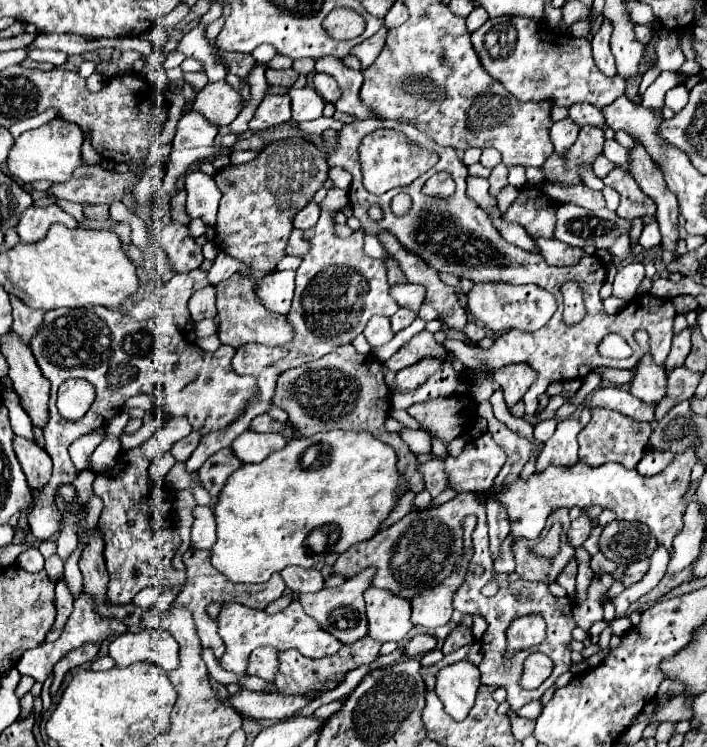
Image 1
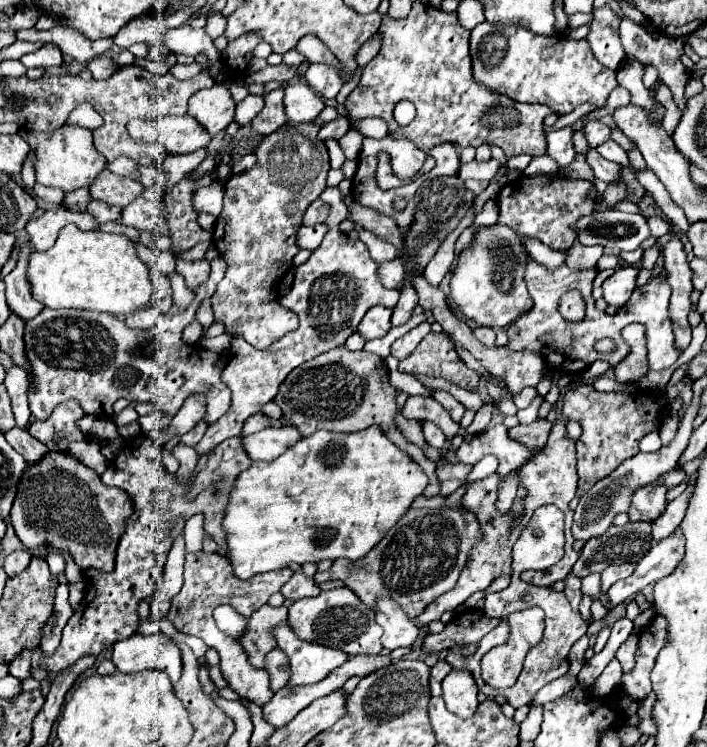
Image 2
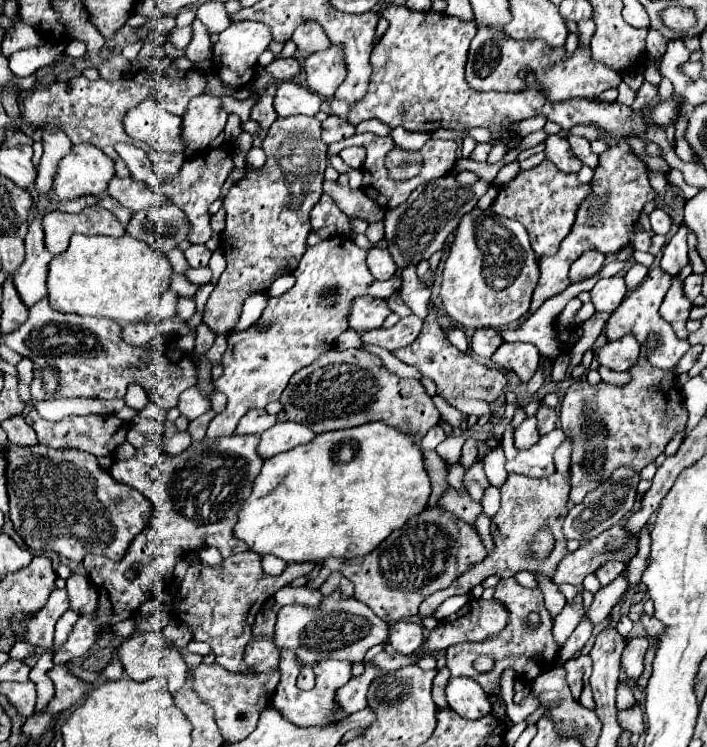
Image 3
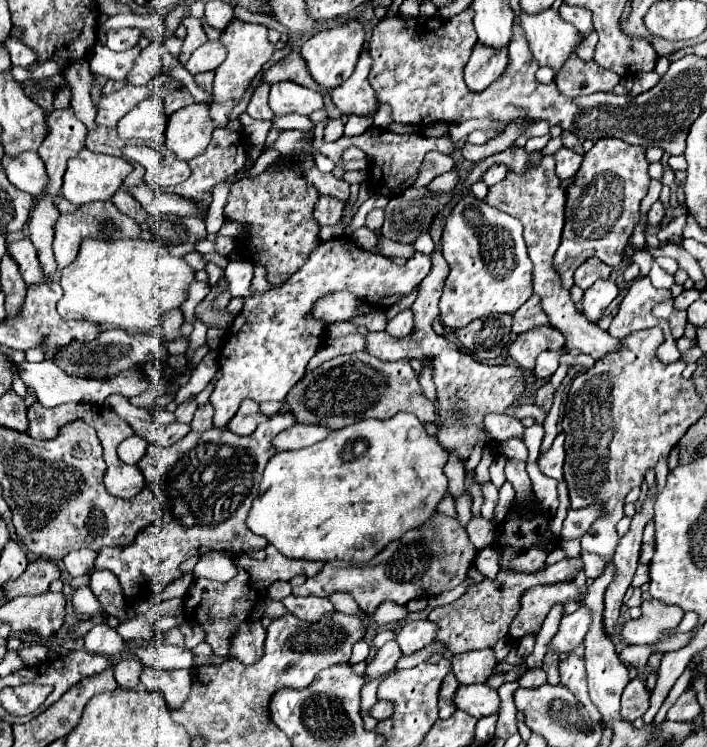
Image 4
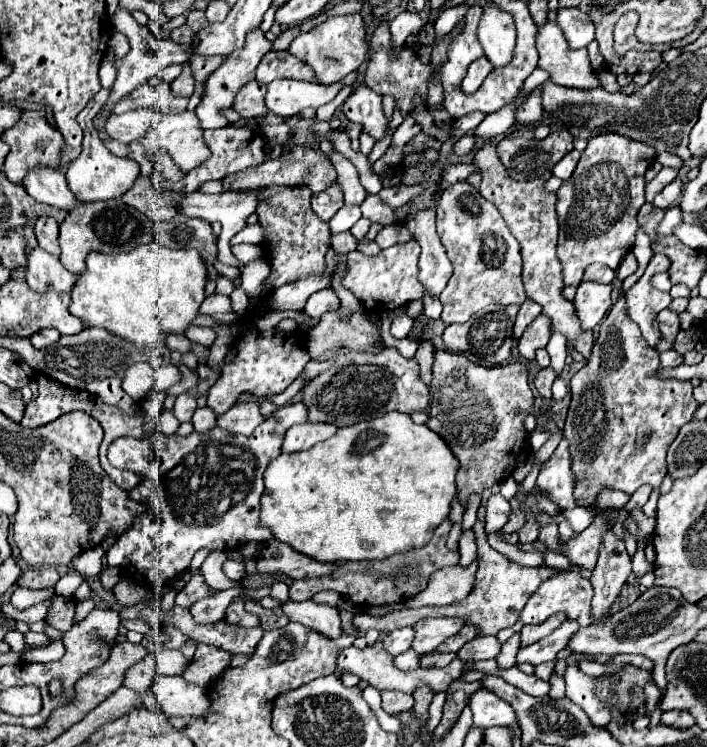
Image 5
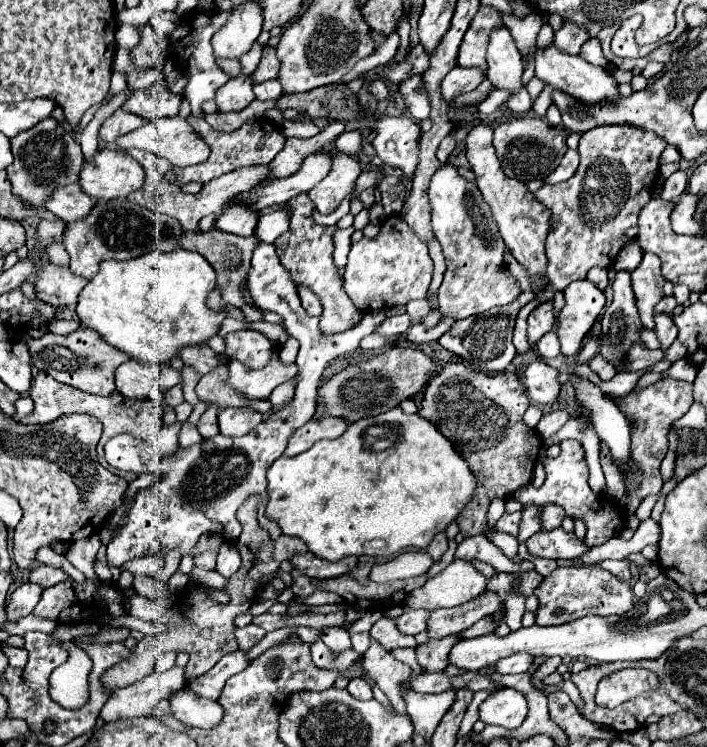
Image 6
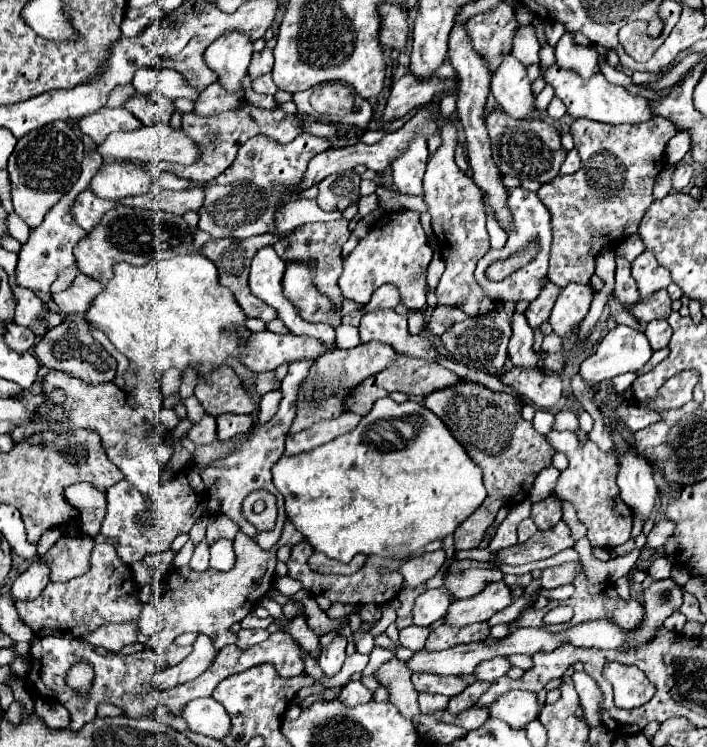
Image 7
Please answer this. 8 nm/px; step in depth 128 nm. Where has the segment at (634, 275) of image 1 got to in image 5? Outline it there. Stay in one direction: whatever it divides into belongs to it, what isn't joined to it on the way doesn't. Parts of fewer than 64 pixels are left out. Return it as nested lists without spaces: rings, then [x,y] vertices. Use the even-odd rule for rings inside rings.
[[[582,282],[578,286],[574,306],[576,306],[576,314],[578,314],[584,330],[592,330],[604,318],[604,314],[610,310],[610,306],[612,306],[610,292],[612,292],[610,284]]]

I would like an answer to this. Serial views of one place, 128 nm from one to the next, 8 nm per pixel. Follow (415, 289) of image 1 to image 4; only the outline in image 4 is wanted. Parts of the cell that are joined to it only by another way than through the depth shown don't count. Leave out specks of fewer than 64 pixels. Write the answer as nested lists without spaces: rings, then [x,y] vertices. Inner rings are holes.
[[[362,226],[362,228],[358,228],[356,232],[354,232],[354,242],[360,246],[360,248],[364,248],[364,250],[368,250],[368,252],[372,252],[374,248],[376,248],[376,244],[378,244],[378,238],[376,238],[376,234],[372,232],[372,230],[368,230],[366,226]]]

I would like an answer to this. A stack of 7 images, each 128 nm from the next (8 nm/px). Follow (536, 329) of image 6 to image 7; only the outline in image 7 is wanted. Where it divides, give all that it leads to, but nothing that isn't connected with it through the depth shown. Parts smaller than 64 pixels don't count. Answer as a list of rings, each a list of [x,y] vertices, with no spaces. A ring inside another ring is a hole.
[[[548,282],[542,288],[540,296],[534,302],[530,302],[530,306],[526,310],[526,318],[528,318],[528,324],[532,328],[538,328],[542,322],[548,320],[548,316],[552,312],[552,304],[556,302],[558,294],[560,294],[560,288],[556,284],[552,284],[552,282]]]

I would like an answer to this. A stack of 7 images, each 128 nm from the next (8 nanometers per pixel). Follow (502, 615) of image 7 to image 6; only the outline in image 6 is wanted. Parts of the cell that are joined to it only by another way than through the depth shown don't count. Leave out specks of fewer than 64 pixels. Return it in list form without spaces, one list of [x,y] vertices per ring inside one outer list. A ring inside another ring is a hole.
[[[482,618],[478,620],[472,628],[466,628],[464,632],[458,634],[458,640],[462,638],[474,638],[474,636],[480,636],[480,634],[488,634],[494,630],[494,624],[492,624],[492,618]]]

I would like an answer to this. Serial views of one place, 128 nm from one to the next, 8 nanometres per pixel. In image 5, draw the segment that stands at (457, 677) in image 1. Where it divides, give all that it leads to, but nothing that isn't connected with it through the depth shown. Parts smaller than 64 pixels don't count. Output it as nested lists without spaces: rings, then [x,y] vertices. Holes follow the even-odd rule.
[[[486,688],[476,690],[468,706],[474,714],[474,726],[478,728],[510,726],[512,722],[516,722],[516,712],[512,710],[512,706],[506,700],[498,698],[494,692],[488,692]]]

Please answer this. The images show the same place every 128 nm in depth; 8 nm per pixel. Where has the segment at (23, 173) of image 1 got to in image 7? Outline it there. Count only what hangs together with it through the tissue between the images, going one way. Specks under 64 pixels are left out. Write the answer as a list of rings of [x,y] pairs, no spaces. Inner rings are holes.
[[[104,162],[90,182],[90,190],[106,200],[118,202],[126,196],[148,192],[152,180],[140,166],[128,162]]]

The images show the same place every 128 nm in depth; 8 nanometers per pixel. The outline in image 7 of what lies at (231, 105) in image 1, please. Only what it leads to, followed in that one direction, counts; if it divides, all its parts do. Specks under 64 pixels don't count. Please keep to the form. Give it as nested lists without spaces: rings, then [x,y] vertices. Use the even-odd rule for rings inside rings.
[[[154,124],[154,126],[142,126],[134,132],[114,132],[106,138],[104,144],[98,146],[98,152],[104,160],[146,160],[146,162],[178,162],[178,164],[194,164],[202,152],[200,148],[184,134],[182,128],[172,128],[170,124]]]

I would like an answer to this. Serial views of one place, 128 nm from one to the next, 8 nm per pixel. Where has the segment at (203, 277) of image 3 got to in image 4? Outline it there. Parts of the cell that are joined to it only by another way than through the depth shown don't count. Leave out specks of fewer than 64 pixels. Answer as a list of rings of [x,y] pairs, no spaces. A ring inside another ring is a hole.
[[[207,263],[204,270],[208,273],[211,285],[219,285],[224,279],[224,270],[214,263]]]

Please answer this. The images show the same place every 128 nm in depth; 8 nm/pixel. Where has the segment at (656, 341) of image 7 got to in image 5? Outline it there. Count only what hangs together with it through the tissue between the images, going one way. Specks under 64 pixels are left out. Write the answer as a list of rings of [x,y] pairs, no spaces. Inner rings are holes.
[[[662,310],[658,314],[658,322],[660,322],[660,330],[662,330],[662,336],[664,340],[674,340],[676,334],[680,332],[680,316],[672,310]]]

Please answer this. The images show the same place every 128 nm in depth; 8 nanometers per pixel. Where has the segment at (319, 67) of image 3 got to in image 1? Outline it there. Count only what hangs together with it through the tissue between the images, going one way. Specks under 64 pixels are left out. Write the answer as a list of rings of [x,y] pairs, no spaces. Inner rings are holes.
[[[318,72],[318,74],[314,76],[314,88],[318,90],[318,94],[320,94],[326,102],[332,102],[332,104],[342,96],[336,80],[334,80],[332,76],[328,76],[328,74],[322,74],[322,72]]]

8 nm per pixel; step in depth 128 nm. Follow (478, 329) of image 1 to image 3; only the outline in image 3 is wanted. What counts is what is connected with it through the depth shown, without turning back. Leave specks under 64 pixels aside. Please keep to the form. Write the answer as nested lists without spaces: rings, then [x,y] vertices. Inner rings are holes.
[[[480,328],[474,332],[472,336],[472,352],[482,356],[482,358],[490,358],[496,348],[502,344],[502,338],[500,338],[500,332],[494,330],[494,328]]]

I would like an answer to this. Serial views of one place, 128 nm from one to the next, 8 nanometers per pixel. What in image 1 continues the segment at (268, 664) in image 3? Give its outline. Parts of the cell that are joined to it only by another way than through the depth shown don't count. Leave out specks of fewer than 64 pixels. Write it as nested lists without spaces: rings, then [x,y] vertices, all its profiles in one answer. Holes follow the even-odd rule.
[[[364,638],[364,640],[358,640],[356,644],[344,644],[340,648],[340,652],[336,656],[326,656],[326,658],[320,658],[320,660],[312,660],[312,658],[304,658],[300,656],[300,652],[296,650],[286,650],[286,652],[280,652],[280,670],[276,674],[276,688],[280,694],[306,694],[306,692],[314,692],[316,696],[322,696],[324,692],[328,690],[334,690],[338,688],[346,674],[362,664],[370,664],[378,658],[378,652],[380,652],[380,642],[372,640],[372,638]]]

